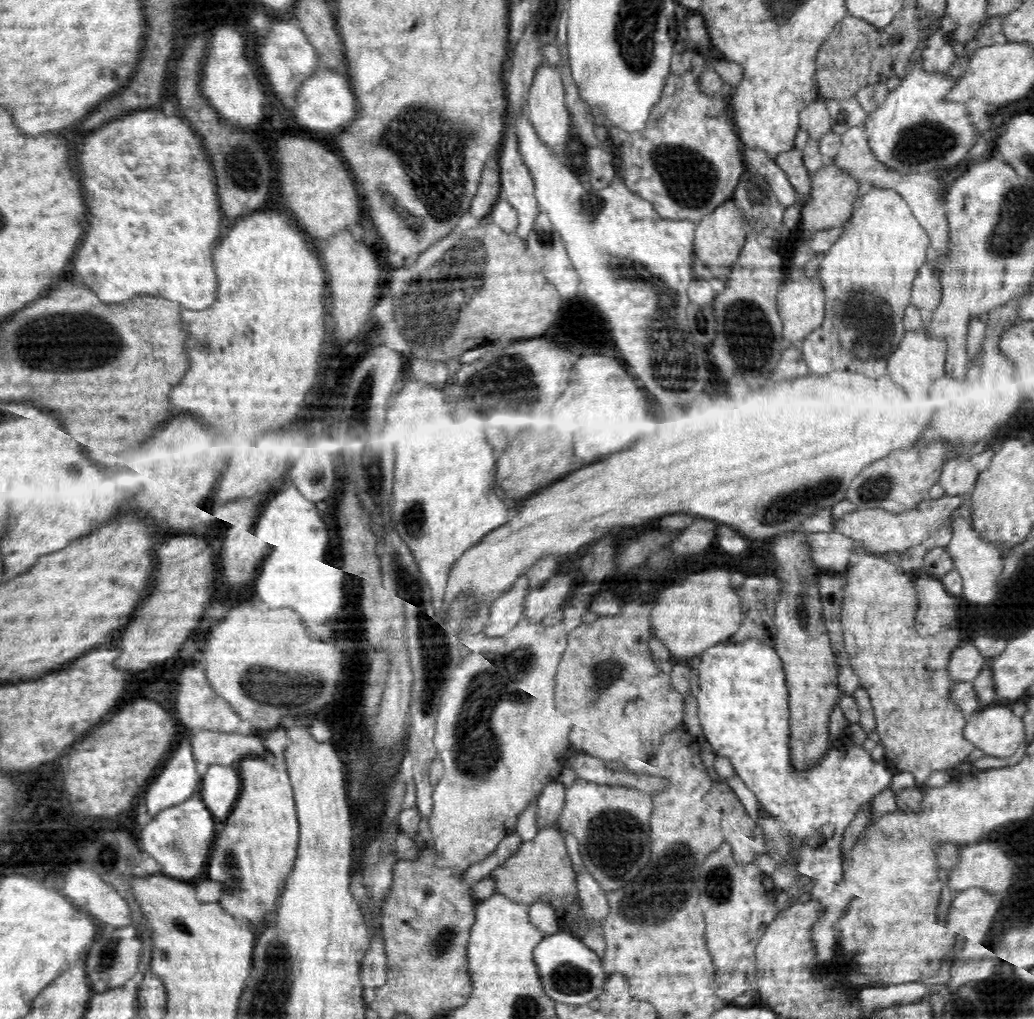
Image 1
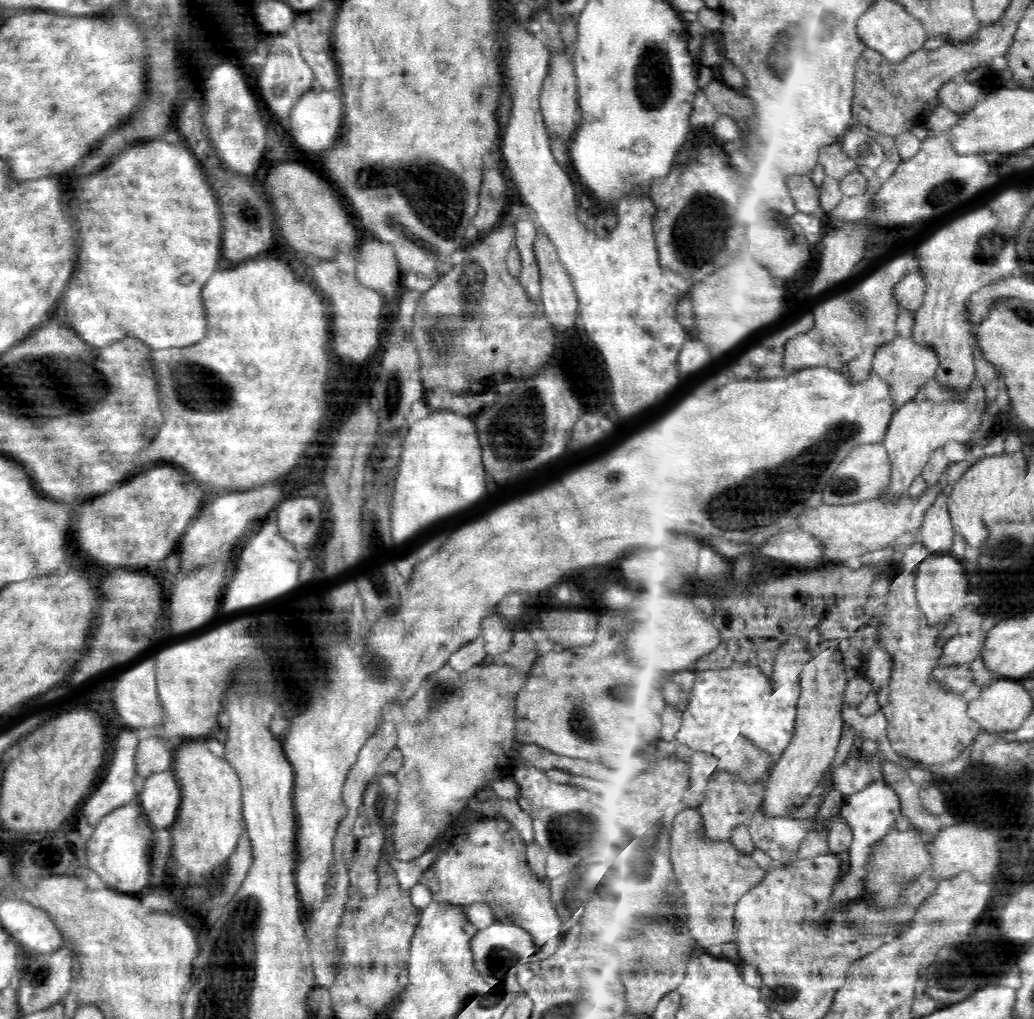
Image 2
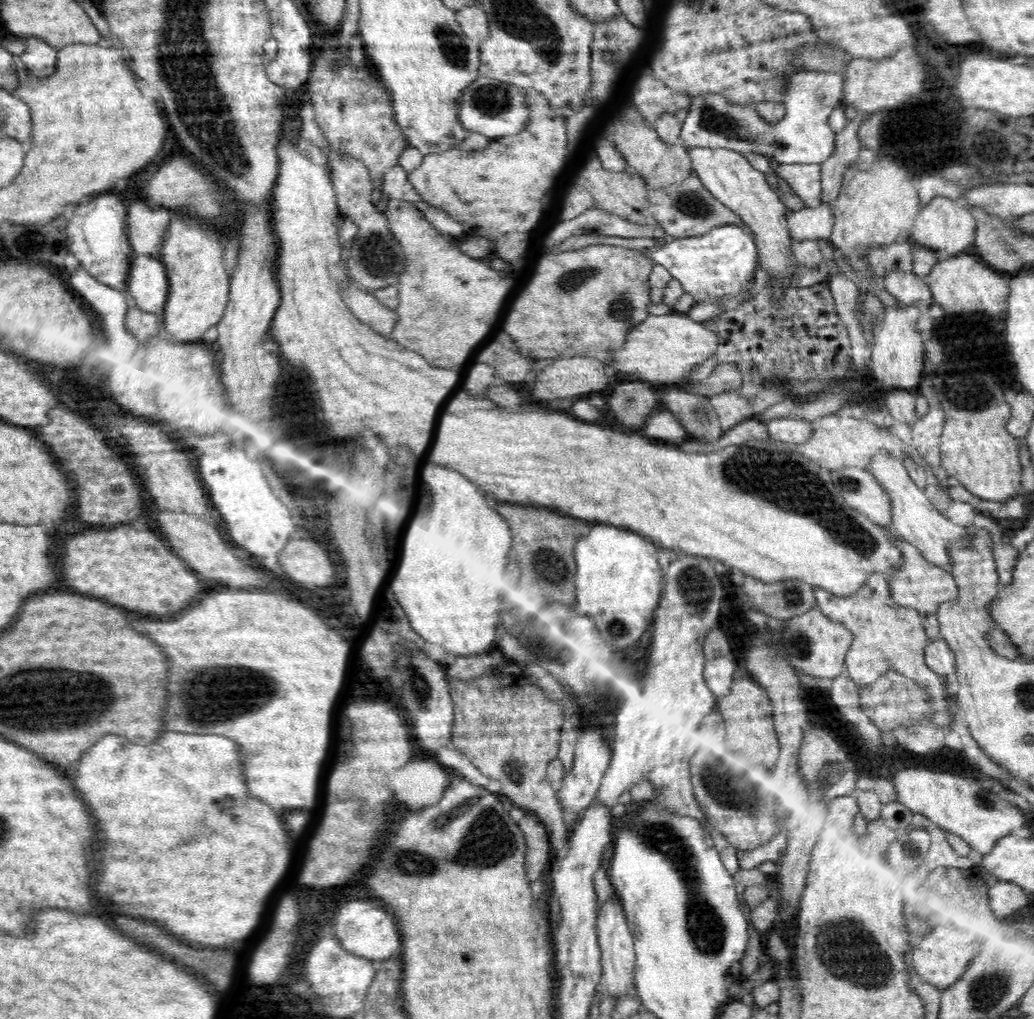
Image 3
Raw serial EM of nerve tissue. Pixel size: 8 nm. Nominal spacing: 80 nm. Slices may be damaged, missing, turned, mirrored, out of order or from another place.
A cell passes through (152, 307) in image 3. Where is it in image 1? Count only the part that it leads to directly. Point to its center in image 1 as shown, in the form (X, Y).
(222, 786)

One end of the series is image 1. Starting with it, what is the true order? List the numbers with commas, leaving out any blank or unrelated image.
1, 2, 3

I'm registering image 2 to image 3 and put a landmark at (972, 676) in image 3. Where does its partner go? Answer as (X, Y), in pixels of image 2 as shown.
(929, 276)

